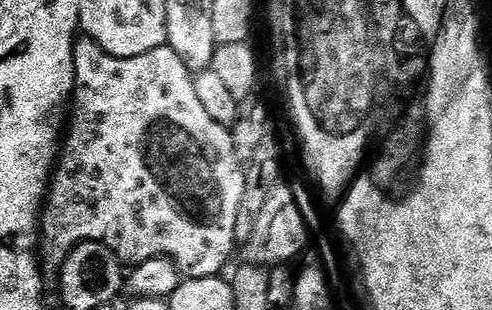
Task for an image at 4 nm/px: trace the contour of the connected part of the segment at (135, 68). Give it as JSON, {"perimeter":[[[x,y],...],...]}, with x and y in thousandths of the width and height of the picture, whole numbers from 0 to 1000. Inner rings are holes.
{"perimeter":[[[167,119],[150,145],[150,303],[138,345],[138,394],[130,410],[130,445],[122,461],[122,497],[98,594],[98,626],[81,684],[81,755],[77,819],[87,890],[102,894],[124,874],[142,806],[163,784],[209,784],[238,835],[256,855],[278,855],[303,835],[348,835],[362,861],[364,890],[404,900],[425,887],[451,887],[451,858],[476,810],[476,768],[486,755],[480,739],[480,687],[488,687],[488,648],[496,635],[500,555],[496,526],[484,513],[480,468],[474,461],[470,413],[431,390],[431,374],[415,355],[415,339],[398,316],[394,242],[366,197],[362,174],[341,145],[319,152],[285,184],[228,184],[203,145]]]}

